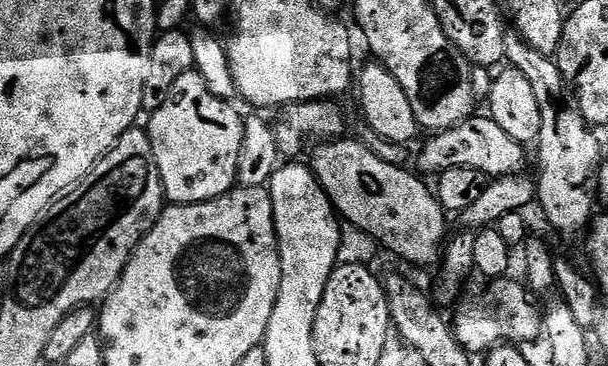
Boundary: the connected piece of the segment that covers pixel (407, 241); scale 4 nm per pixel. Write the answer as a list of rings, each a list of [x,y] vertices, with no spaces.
[[[347,140],[316,144],[315,154],[309,158],[311,171],[319,180],[319,186],[329,195],[336,214],[346,224],[355,225],[367,233],[384,250],[387,248],[415,265],[434,266],[440,260],[441,246],[445,241],[445,214],[438,196],[427,190],[422,176],[414,177],[409,170],[382,161],[361,142]]]

